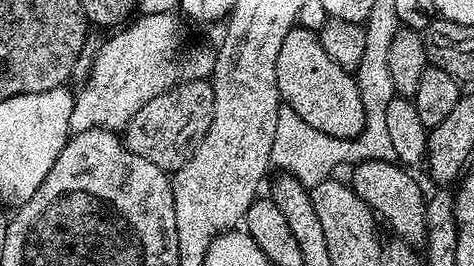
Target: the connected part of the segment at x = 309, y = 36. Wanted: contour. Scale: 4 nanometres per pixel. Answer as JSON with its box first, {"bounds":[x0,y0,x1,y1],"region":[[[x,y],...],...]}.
{"bounds":[275,27,365,138],"region":[[[294,27],[289,32],[287,39],[283,39],[283,47],[279,47],[275,75],[282,102],[293,109],[303,123],[315,127],[315,131],[351,138],[358,137],[365,128],[363,99],[356,76],[327,56],[314,30]]]}

